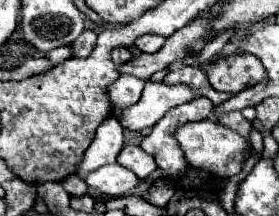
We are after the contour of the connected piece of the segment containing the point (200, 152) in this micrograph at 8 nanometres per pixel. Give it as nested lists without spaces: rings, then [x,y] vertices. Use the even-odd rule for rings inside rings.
[[[206,119],[206,121],[194,121],[194,123],[186,123],[180,129],[176,129],[176,139],[186,155],[186,161],[190,163],[190,167],[194,169],[202,169],[202,171],[210,171],[216,177],[234,177],[244,169],[246,157],[248,157],[248,141],[232,131],[230,127],[224,127],[218,121]]]

